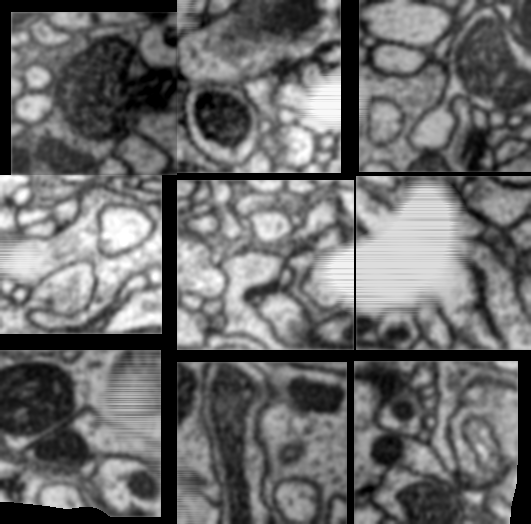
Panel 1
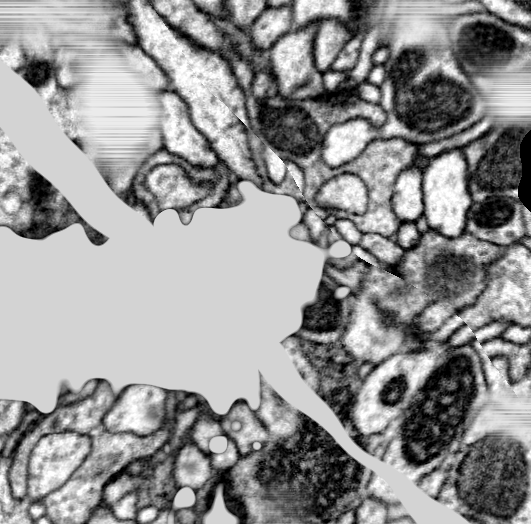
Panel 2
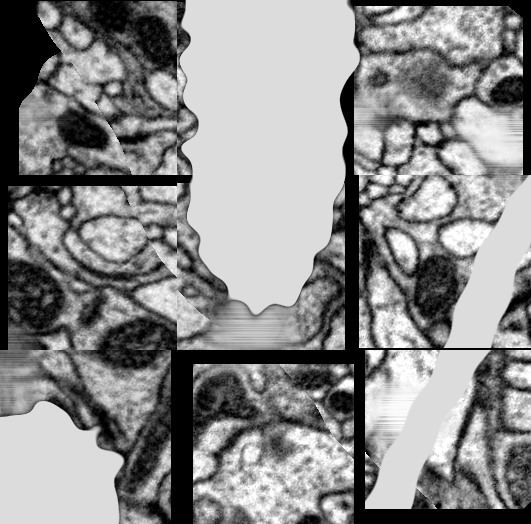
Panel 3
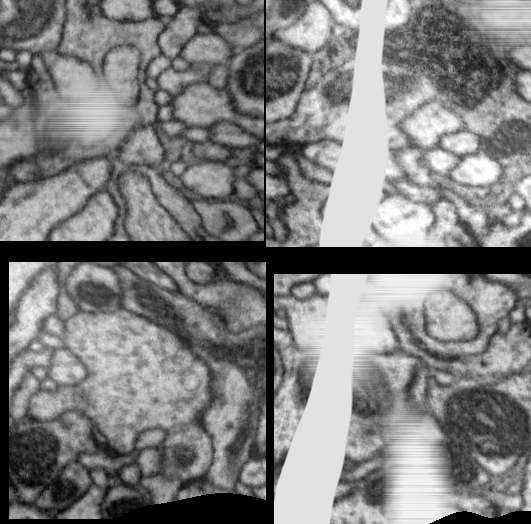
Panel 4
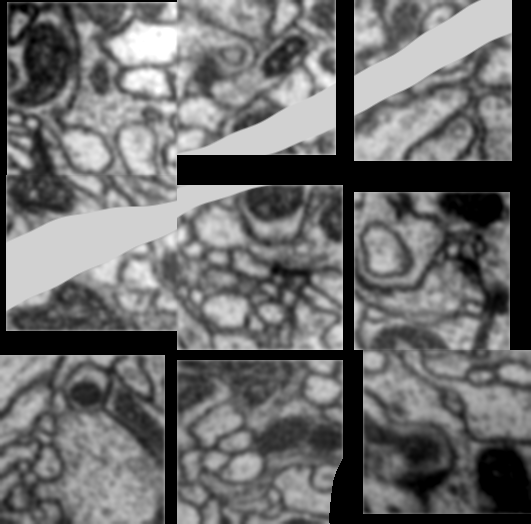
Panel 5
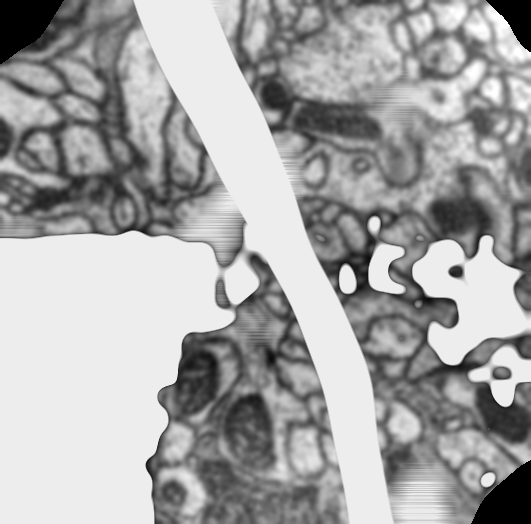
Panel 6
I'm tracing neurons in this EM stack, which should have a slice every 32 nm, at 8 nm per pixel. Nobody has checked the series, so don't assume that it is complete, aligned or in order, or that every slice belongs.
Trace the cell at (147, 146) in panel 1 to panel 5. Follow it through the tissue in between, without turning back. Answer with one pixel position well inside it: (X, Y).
(223, 420)

